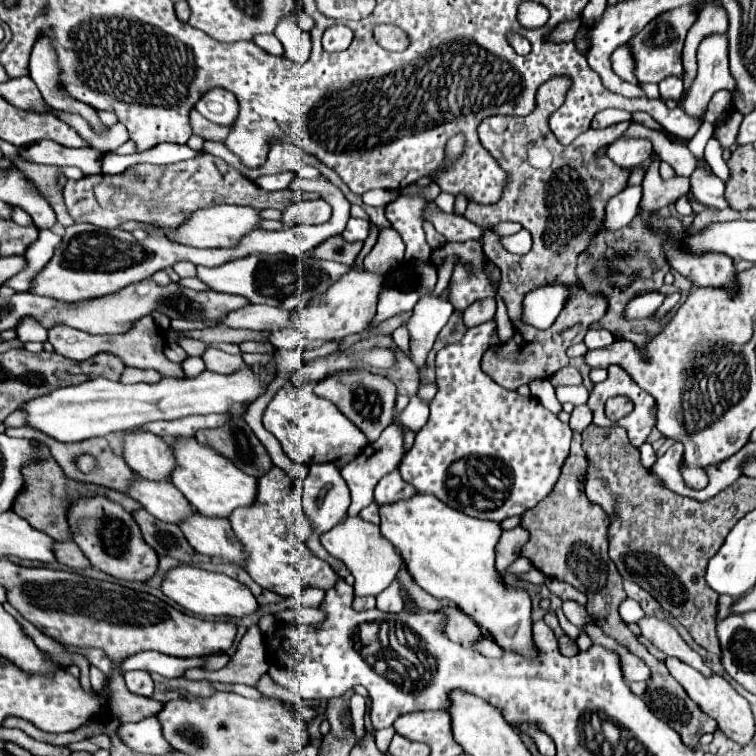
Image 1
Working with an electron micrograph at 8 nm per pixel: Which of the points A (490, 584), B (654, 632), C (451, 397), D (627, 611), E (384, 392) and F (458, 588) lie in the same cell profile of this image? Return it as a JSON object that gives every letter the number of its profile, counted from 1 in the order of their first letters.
{"A":1,"B":2,"C":3,"D":4,"E":5,"F":1}

